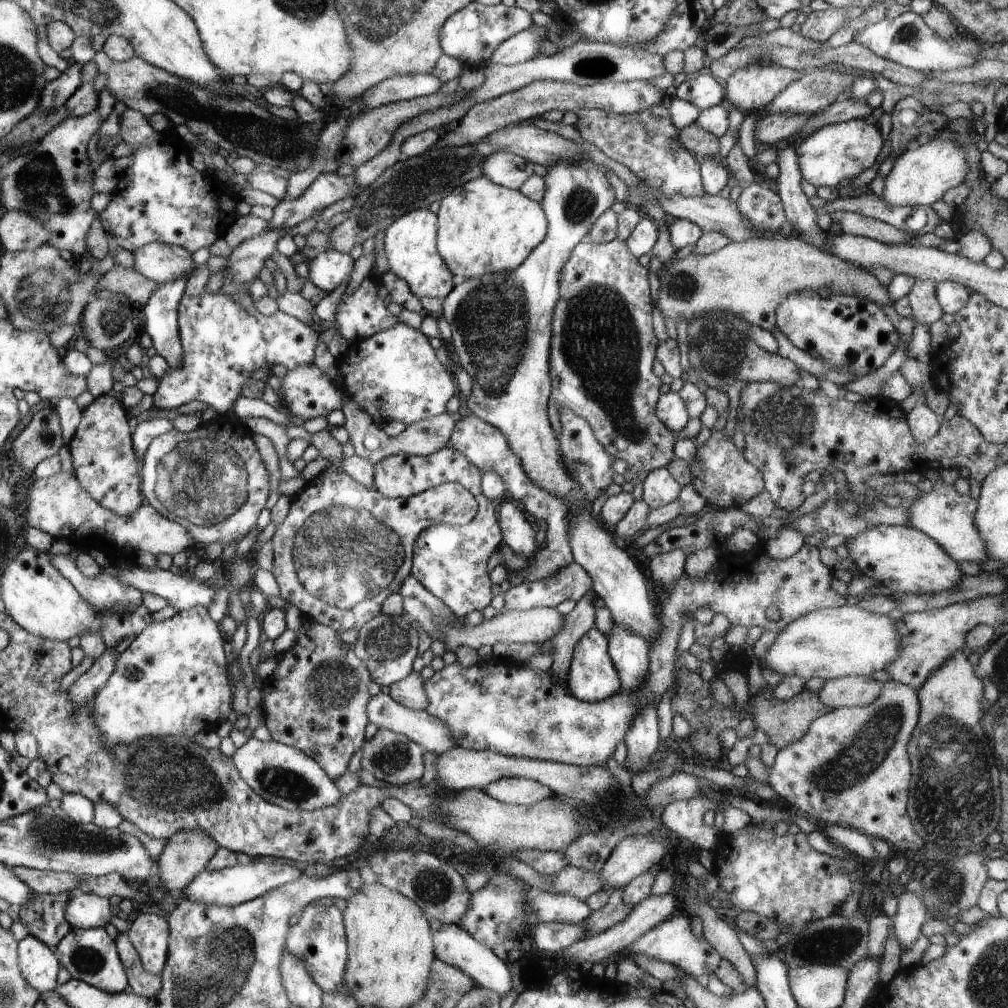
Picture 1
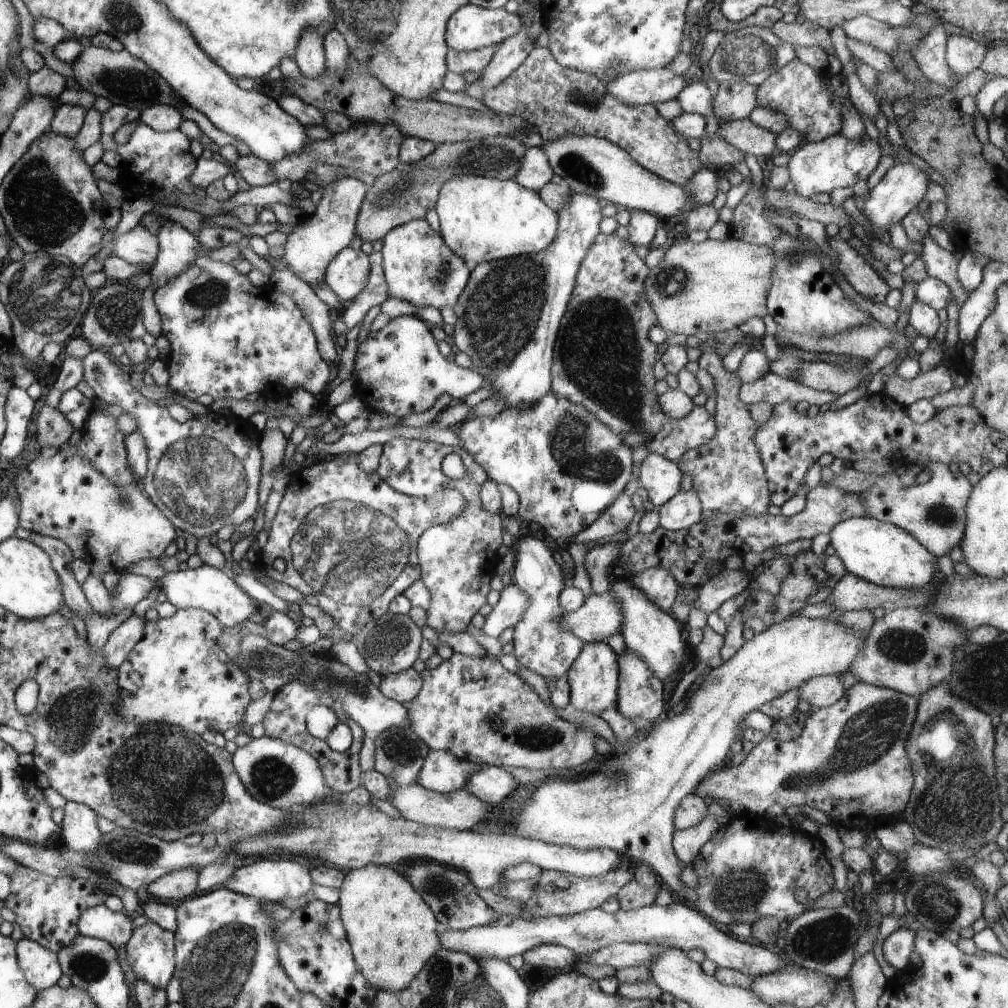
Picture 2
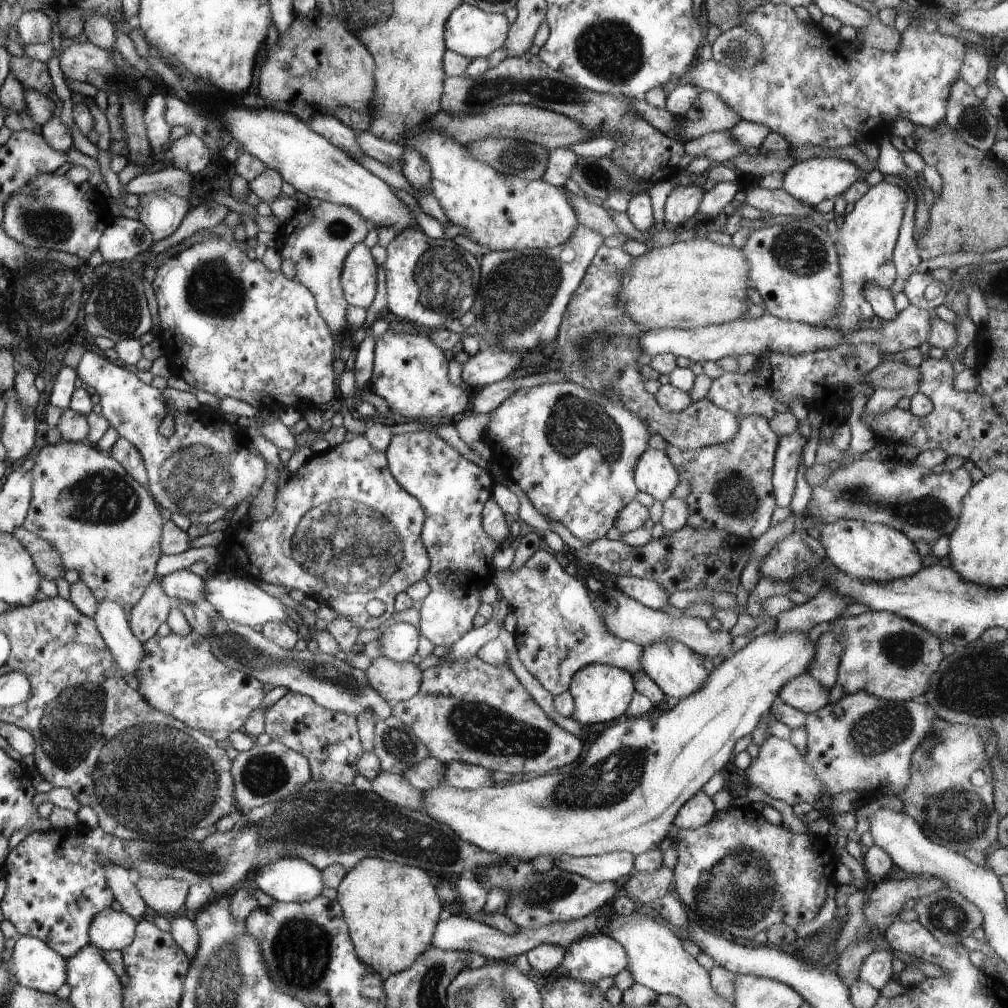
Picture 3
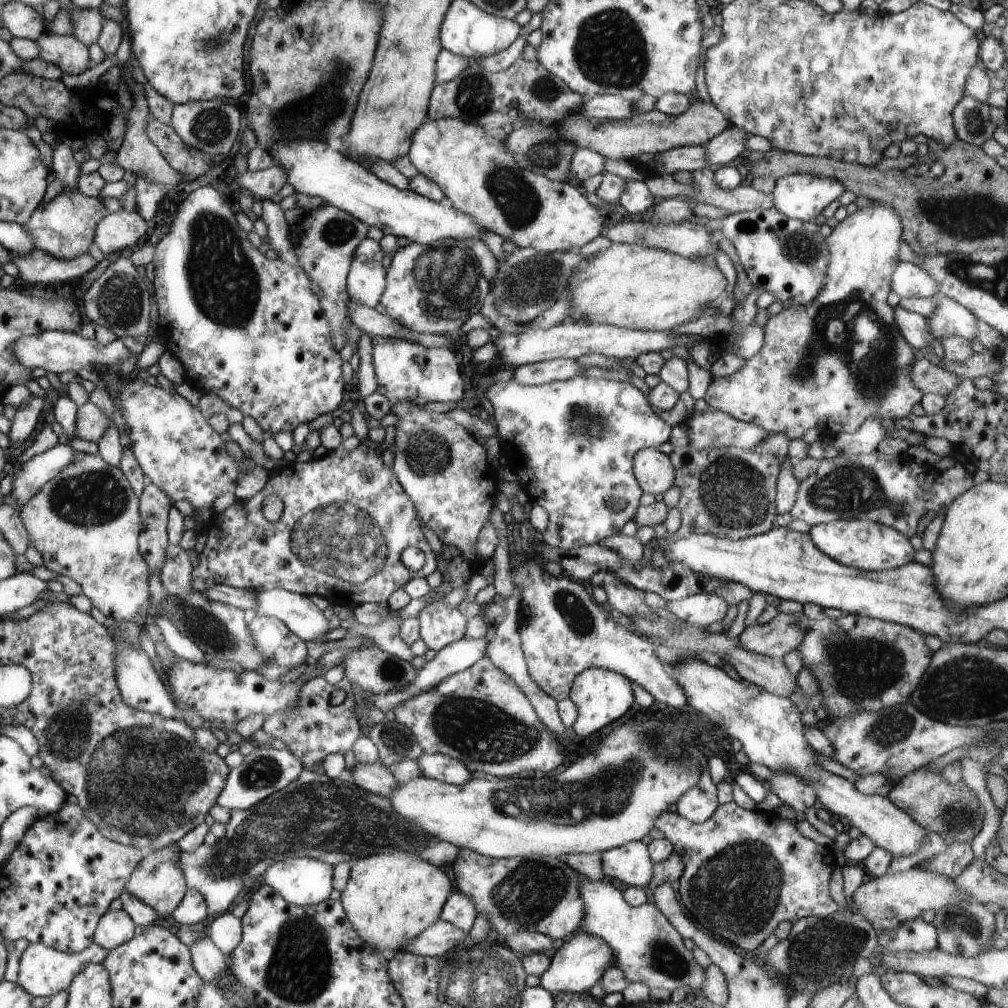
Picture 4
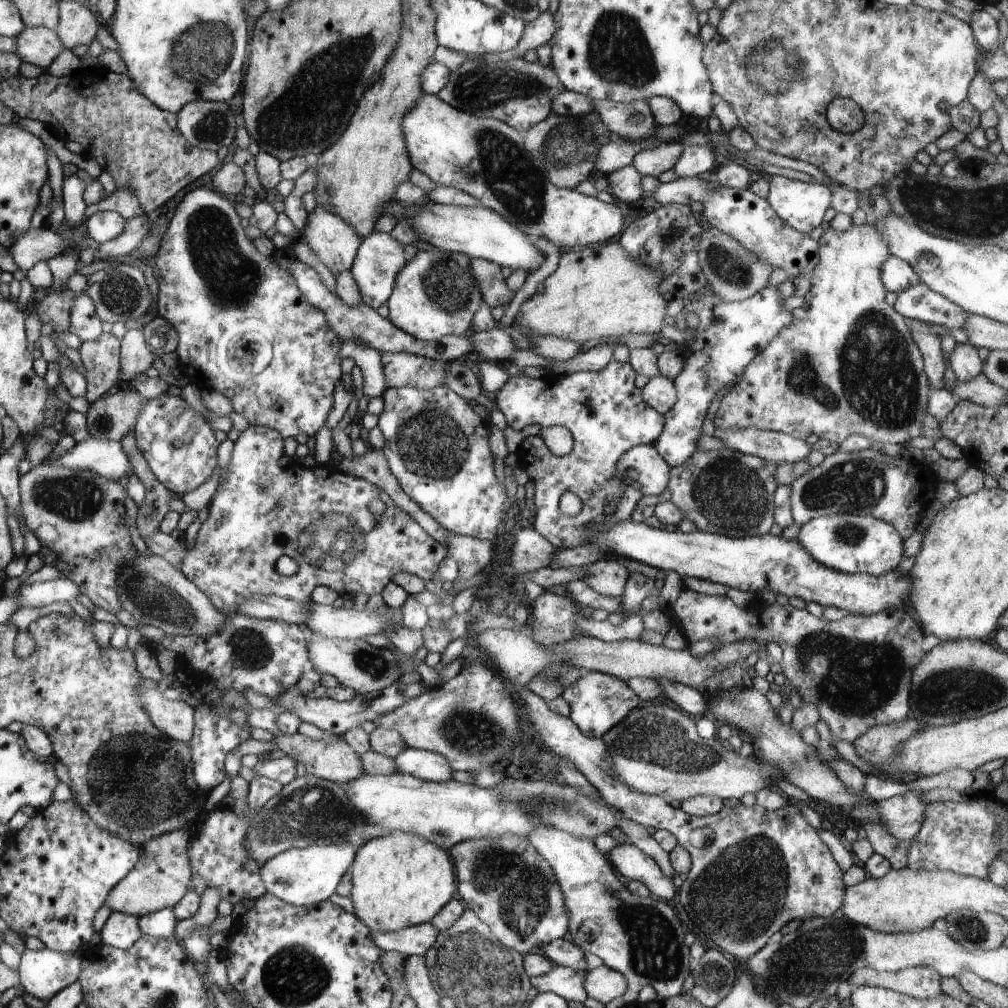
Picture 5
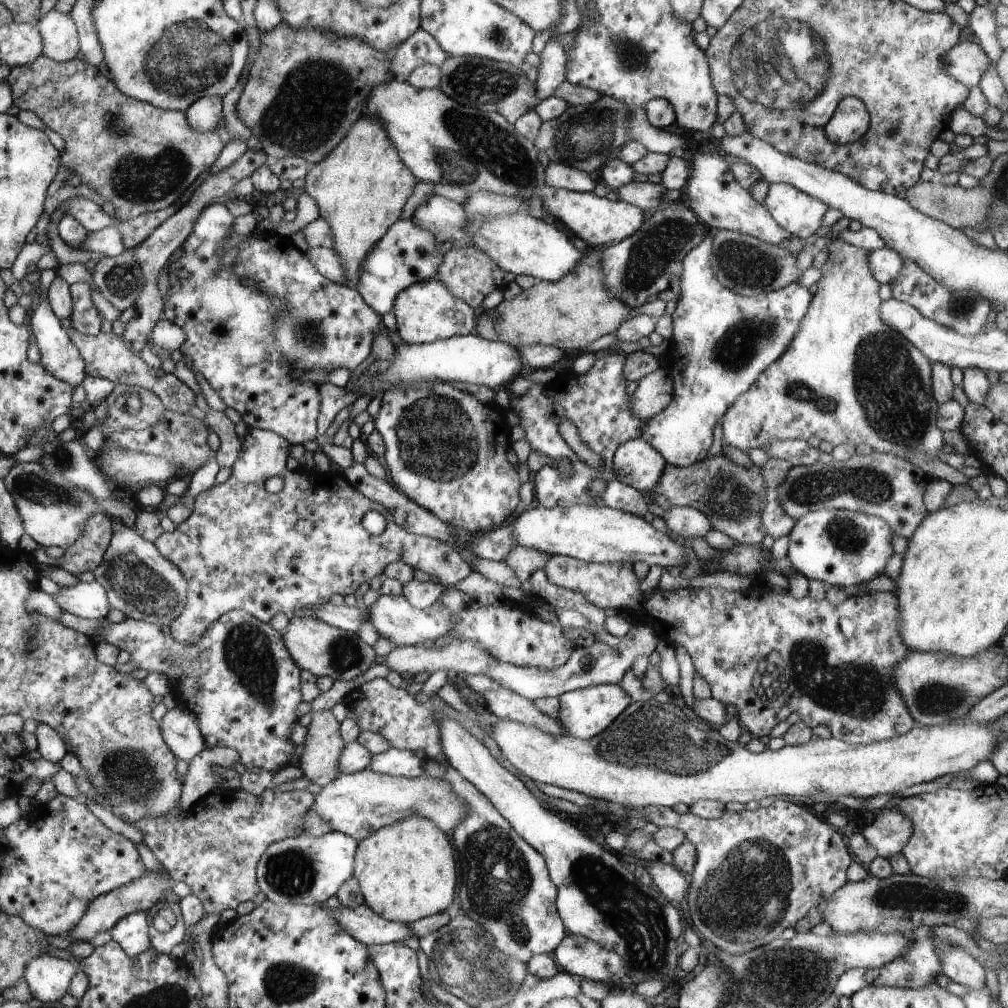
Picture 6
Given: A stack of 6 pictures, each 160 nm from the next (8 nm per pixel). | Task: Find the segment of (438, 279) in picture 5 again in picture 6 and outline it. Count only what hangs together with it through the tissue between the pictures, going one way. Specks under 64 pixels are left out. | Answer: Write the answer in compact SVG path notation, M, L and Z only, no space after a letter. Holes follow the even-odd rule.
M437 277L408 286L396 298L395 308L391 312L394 312L397 333L404 343L432 343L456 336L467 336L478 327L474 308L451 294L444 282L440 282Z

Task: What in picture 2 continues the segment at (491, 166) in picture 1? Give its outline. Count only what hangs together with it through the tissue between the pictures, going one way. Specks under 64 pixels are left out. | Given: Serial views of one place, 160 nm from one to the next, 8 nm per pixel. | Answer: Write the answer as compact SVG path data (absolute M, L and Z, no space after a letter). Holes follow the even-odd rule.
M531 147L522 155L518 172L511 179L521 187L539 191L554 173L545 151Z

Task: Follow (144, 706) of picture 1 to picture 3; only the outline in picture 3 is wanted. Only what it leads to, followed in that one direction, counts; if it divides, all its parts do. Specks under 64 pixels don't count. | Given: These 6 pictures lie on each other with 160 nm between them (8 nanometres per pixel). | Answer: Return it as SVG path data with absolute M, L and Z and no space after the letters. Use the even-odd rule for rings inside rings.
M172 631L166 636L156 633L142 645L142 648L144 654L137 672L137 691L152 708L172 715L192 729L210 730L210 732L226 730L231 735L241 733L246 719L264 698L265 693L262 690L264 684L254 677L246 676L243 672L225 665L211 650L211 643L207 638L194 631L185 635Z

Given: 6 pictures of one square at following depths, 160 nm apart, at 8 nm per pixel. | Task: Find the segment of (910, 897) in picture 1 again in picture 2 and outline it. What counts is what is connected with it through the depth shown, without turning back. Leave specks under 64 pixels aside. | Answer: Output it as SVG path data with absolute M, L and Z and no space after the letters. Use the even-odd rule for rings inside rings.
M900 927L884 940L883 953L888 964L896 970L903 971L910 966L910 954L914 952L916 931Z

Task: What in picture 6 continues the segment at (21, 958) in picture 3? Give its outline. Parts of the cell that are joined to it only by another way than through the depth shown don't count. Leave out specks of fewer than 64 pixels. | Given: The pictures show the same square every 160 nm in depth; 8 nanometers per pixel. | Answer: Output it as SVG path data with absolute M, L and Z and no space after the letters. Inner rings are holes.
M42 954L27 966L24 982L33 998L44 1003L60 1001L70 992L71 983L79 973L80 963Z

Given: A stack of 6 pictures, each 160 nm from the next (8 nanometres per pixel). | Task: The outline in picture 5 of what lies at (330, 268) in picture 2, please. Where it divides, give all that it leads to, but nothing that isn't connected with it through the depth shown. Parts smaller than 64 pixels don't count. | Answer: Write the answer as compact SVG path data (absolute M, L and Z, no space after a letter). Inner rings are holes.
M372 232L364 237L358 247L350 270L358 285L362 304L377 310L384 302L388 302L395 288L400 269L407 262L408 256L402 250L402 243L392 238L390 234Z

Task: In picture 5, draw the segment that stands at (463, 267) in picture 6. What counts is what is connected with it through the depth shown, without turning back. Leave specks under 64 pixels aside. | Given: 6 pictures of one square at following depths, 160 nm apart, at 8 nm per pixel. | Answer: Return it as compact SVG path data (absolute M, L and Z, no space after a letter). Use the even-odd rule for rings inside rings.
M473 258L471 274L483 293L483 302L491 309L504 304L509 305L508 301L512 300L514 294L508 288L501 266L486 259Z

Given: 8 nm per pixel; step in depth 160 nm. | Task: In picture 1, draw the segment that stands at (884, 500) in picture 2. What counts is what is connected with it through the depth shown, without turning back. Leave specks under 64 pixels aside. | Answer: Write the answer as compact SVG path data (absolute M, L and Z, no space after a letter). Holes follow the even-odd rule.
M927 471L923 476L936 484L930 493L922 494L917 502L907 503L910 528L922 531L933 538L956 562L961 563L966 560L966 562L984 564L989 560L989 554L984 539L976 528L977 500L970 495L961 495L957 492L956 486L942 484L939 471Z

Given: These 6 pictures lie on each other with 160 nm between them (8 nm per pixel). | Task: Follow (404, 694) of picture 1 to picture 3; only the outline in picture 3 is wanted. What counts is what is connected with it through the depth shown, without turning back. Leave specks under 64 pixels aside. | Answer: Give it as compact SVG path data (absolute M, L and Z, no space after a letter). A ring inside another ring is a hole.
M373 655L372 663L365 673L376 692L391 704L415 697L422 685L423 673L411 661L397 663Z

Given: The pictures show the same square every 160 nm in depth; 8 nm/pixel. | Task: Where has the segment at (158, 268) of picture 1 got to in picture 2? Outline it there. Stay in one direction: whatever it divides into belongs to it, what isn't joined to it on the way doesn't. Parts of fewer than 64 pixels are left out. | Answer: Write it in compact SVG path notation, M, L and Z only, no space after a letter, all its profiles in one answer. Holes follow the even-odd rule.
M136 225L117 240L109 241L105 248L101 248L90 259L105 261L106 258L115 256L128 264L148 267L156 262L159 252L158 237L148 229Z

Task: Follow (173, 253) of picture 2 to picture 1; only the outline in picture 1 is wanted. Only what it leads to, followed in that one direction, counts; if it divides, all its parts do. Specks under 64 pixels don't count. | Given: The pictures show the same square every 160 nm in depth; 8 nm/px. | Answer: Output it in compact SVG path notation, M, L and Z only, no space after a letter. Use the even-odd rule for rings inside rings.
M188 279L159 284L157 292L144 305L145 332L152 339L157 354L174 370L182 365L183 348L179 335L178 309L186 280Z

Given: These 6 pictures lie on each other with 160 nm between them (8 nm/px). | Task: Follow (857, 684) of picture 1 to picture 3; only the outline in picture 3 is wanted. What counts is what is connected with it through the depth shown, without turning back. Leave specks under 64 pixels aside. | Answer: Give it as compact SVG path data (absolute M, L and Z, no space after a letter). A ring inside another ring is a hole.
M804 673L787 682L779 691L776 703L786 703L804 714L820 710L828 704L830 691L810 673Z

